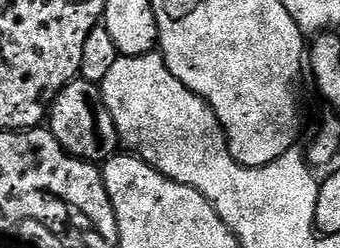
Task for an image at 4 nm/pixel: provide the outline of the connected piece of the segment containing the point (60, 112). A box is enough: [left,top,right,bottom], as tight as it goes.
[49,78,120,164]

